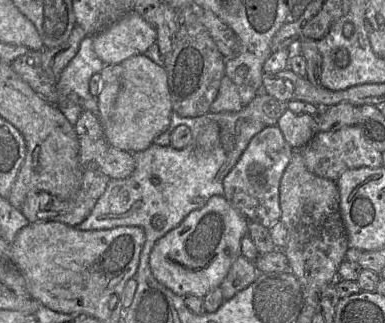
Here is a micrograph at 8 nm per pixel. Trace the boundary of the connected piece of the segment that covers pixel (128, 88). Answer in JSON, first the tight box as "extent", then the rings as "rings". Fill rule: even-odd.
{"extent":[104,54,172,153],"rings":[[[144,54],[132,56],[121,63],[123,68],[121,88],[109,119],[104,123],[104,136],[110,146],[135,153],[147,149],[170,123],[172,103],[164,65],[153,62]]]}

